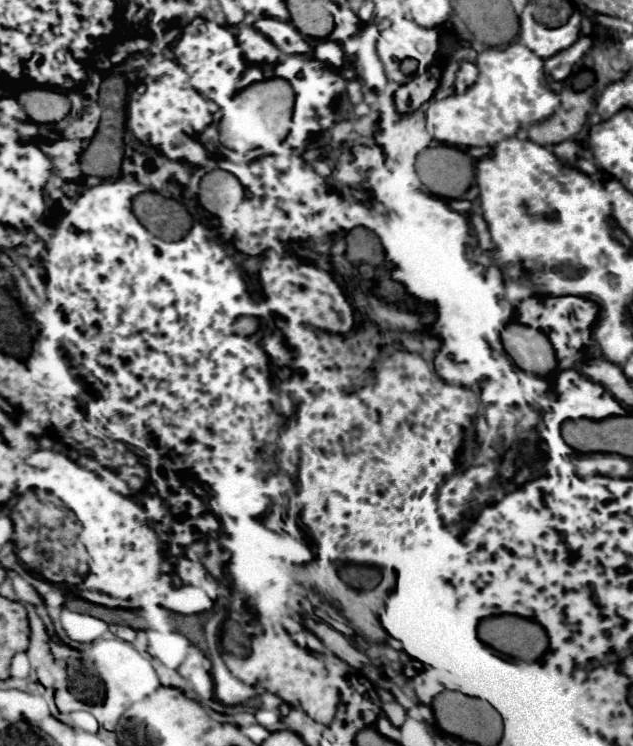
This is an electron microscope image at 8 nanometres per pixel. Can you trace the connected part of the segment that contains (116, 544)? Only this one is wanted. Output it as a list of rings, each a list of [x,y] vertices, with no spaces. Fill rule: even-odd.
[[[39,449],[23,459],[23,475],[17,477],[23,489],[45,489],[55,493],[81,523],[81,541],[89,551],[89,573],[85,589],[111,597],[129,599],[161,573],[161,551],[155,531],[145,519],[145,511],[129,497],[111,491],[95,473],[79,467],[63,453]]]

